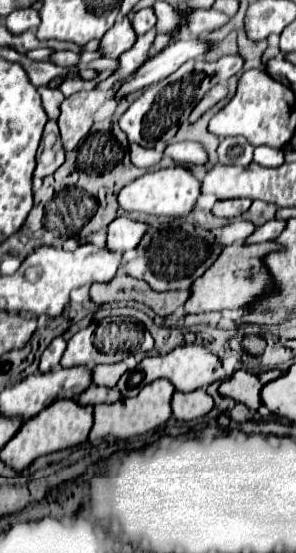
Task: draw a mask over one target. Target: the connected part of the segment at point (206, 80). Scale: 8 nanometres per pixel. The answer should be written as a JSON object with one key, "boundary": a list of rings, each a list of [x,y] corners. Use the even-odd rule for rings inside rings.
{"boundary":[[[225,55],[217,61],[203,61],[203,59],[191,59],[183,63],[175,73],[165,77],[163,81],[147,87],[141,97],[121,115],[119,127],[127,133],[131,143],[139,145],[155,145],[157,141],[169,141],[175,137],[181,119],[189,117],[193,107],[203,99],[203,95],[215,87],[221,81],[227,81],[231,75],[241,71],[245,59],[241,55]]]}

